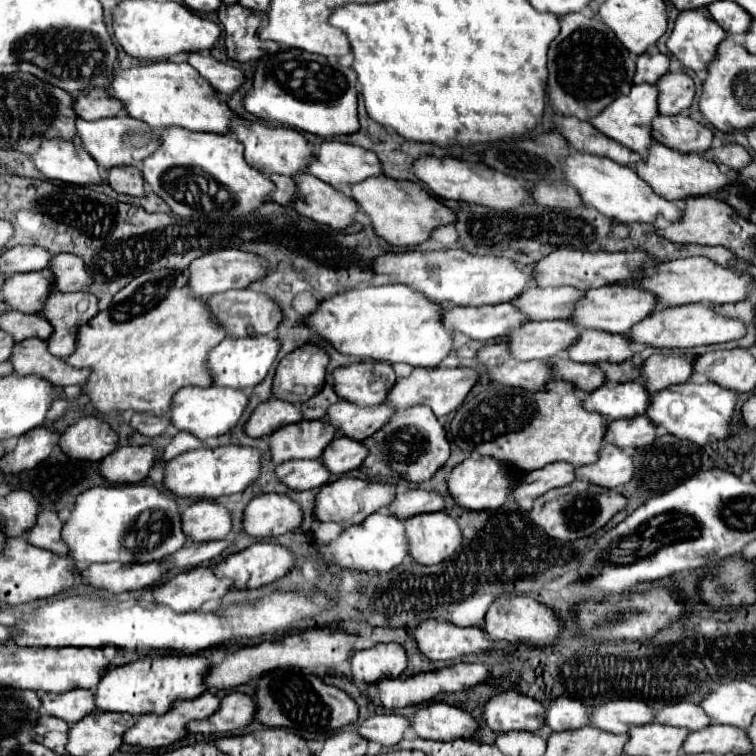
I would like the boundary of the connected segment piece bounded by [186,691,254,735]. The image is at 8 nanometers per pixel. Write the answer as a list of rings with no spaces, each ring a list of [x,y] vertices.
[[[232,691],[226,697],[222,697],[216,713],[212,713],[202,721],[186,723],[186,729],[190,733],[226,735],[230,731],[246,727],[252,719],[254,719],[254,701],[250,701],[248,695]]]

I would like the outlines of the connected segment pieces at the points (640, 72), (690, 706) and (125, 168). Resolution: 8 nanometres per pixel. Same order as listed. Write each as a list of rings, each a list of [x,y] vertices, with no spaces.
[[[642,53],[636,59],[634,83],[656,83],[668,71],[670,57],[664,53]]]
[[[694,703],[666,705],[664,709],[656,711],[654,721],[662,723],[662,725],[672,725],[672,727],[684,727],[684,729],[690,729],[690,731],[698,731],[704,725],[712,723],[706,717],[706,713],[702,713],[702,709]]]
[[[120,165],[120,167],[112,167],[108,171],[108,185],[124,195],[132,195],[132,197],[142,197],[144,195],[144,181],[142,181],[142,173],[138,167],[132,165]]]

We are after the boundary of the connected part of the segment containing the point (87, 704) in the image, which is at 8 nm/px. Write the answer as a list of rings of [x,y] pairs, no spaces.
[[[70,689],[66,693],[38,693],[42,709],[48,715],[64,719],[66,723],[80,721],[86,713],[96,711],[90,689]]]

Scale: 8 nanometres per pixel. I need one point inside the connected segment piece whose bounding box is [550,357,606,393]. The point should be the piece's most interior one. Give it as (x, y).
(587, 376)

